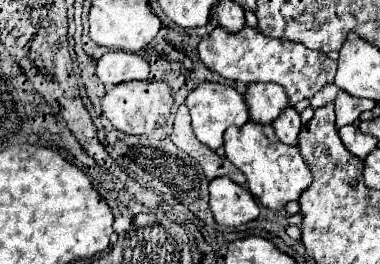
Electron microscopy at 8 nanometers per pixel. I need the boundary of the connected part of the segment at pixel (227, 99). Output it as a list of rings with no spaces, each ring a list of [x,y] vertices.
[[[202,82],[196,90],[190,92],[190,96],[186,98],[186,104],[190,108],[192,128],[194,128],[196,138],[200,142],[204,142],[212,150],[218,150],[222,146],[222,134],[224,134],[224,130],[228,126],[242,128],[250,120],[250,114],[248,114],[248,106],[246,106],[244,96],[238,90],[234,90],[230,86],[224,86],[224,84]]]

